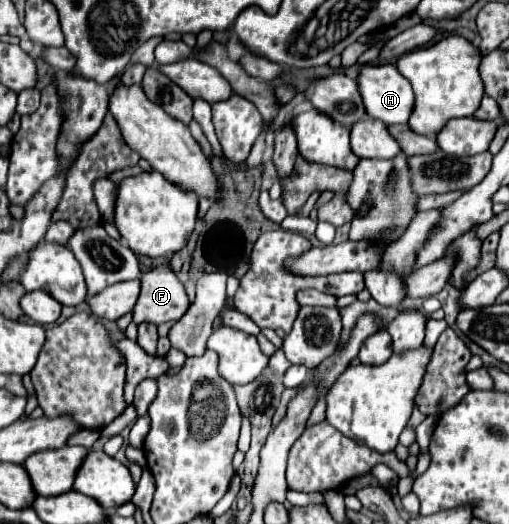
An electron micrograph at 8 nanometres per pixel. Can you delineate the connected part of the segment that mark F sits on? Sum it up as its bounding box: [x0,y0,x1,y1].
[133,265,189,323]

